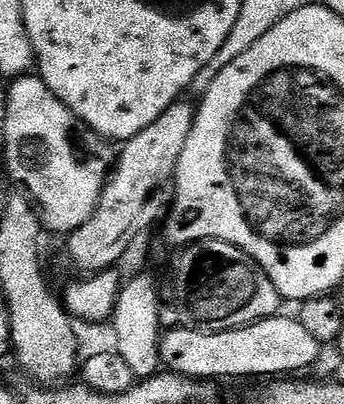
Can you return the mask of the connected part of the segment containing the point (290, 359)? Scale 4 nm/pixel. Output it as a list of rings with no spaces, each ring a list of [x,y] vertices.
[[[278,314],[276,316],[269,316],[265,320],[257,320],[254,324],[244,324],[242,328],[232,328],[226,332],[201,332],[197,328],[188,326],[180,326],[178,328],[168,329],[162,335],[161,341],[161,363],[168,371],[177,372],[180,376],[190,376],[193,380],[211,380],[214,382],[220,381],[220,376],[269,376],[265,378],[281,378],[286,374],[301,374],[304,368],[309,368],[317,359],[320,358],[323,352],[323,345],[315,342],[315,338],[311,338],[311,334],[304,326],[299,326],[299,322],[292,315]]]

